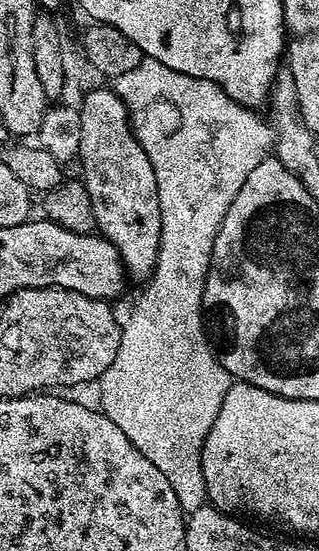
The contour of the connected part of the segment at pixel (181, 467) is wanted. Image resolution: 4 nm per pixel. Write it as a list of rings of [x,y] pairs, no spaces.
[[[144,57],[135,68],[130,69],[124,75],[119,75],[113,79],[113,89],[117,97],[123,102],[123,107],[127,110],[127,117],[131,119],[131,130],[137,136],[141,148],[145,148],[145,156],[149,156],[149,164],[153,164],[153,176],[157,176],[157,200],[161,204],[161,244],[159,245],[159,255],[153,277],[146,283],[143,295],[135,302],[135,311],[128,316],[127,322],[121,326],[121,344],[117,348],[117,357],[113,359],[113,364],[105,368],[103,375],[97,379],[99,386],[98,409],[103,411],[125,436],[145,456],[145,460],[150,460],[152,464],[163,475],[165,480],[169,480],[169,485],[173,488],[173,493],[177,496],[177,504],[181,504],[184,512],[190,512],[208,505],[207,489],[205,488],[205,472],[203,471],[203,445],[209,436],[209,428],[213,428],[213,420],[217,420],[217,412],[221,412],[221,403],[225,400],[225,392],[229,392],[233,381],[231,373],[227,371],[221,361],[220,355],[211,351],[211,346],[207,343],[207,338],[203,335],[203,314],[205,309],[203,293],[205,292],[205,280],[209,272],[209,264],[213,256],[213,240],[217,240],[217,232],[221,228],[221,220],[225,220],[225,212],[229,212],[229,204],[233,204],[233,199],[237,197],[237,192],[241,192],[241,184],[249,180],[249,172],[257,168],[257,164],[264,162],[273,150],[273,130],[258,118],[256,111],[249,106],[237,104],[226,94],[215,82],[201,80],[200,78],[185,78],[161,64],[155,58]]]

